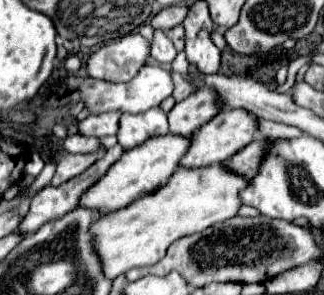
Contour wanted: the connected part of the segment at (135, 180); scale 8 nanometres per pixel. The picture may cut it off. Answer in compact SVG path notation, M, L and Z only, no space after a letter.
M155 135L153 139L145 141L141 147L135 147L133 151L125 151L117 163L93 185L85 195L81 195L79 205L91 211L97 211L99 215L107 215L113 211L119 211L121 207L133 203L141 195L147 195L149 191L157 191L157 187L163 187L169 179L169 175L175 173L181 155L185 155L189 147L189 137L179 135Z

